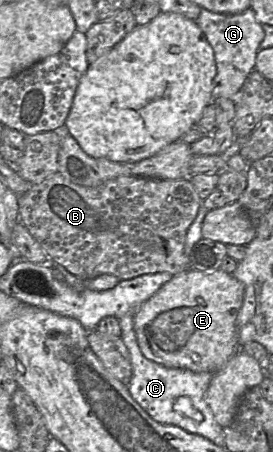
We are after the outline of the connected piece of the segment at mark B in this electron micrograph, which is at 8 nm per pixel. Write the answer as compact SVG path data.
M57 172L18 196L19 221L40 244L48 261L63 266L81 280L110 274L122 281L159 272L174 276L189 270L186 233L201 205L189 179L163 180L131 175L109 180L97 187L85 187L71 183Z

